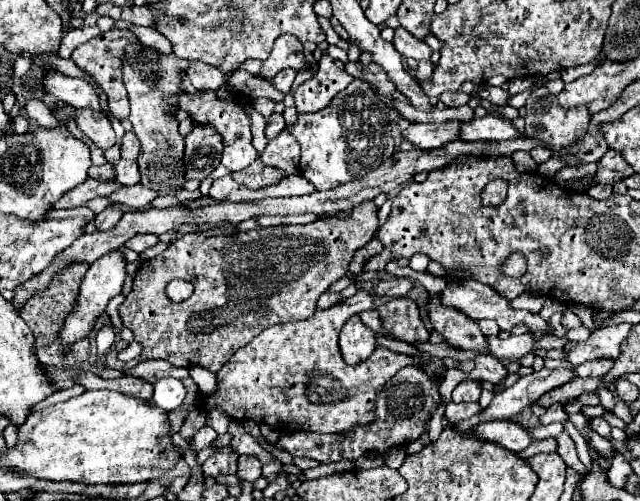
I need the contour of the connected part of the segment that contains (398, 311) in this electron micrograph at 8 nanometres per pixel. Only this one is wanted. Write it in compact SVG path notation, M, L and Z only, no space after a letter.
M392 299L390 303L384 303L380 309L380 319L382 325L394 333L396 339L406 341L406 343L426 343L430 333L424 327L420 315L418 315L418 307L414 301L410 299Z

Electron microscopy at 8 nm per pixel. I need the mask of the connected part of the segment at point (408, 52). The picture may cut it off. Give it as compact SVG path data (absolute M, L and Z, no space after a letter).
M404 27L396 29L396 37L394 37L394 47L400 55L404 55L406 59L412 59L412 61L420 61L420 59L430 59L432 55L432 49L416 39L412 33L408 33Z

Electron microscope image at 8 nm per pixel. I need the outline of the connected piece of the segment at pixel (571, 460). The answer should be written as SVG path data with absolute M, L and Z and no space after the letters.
M562 431L560 435L556 435L556 443L558 443L556 453L566 461L566 465L568 465L568 467L572 467L580 477L584 477L588 471L586 471L586 467L582 465L582 461L578 459L576 445L574 445L574 441L570 439L570 435L568 435L566 431Z

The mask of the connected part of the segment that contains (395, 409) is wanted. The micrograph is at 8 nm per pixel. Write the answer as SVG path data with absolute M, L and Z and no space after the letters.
M404 367L394 375L390 383L378 393L376 401L376 421L368 427L354 427L346 431L346 437L340 435L322 435L314 431L296 431L284 433L278 439L278 447L288 451L292 457L310 457L318 463L336 463L342 459L356 461L362 455L382 455L388 449L402 445L404 441L416 441L424 433L424 425L430 421L430 415L436 411L440 401L438 387L428 379L428 375L418 367Z

